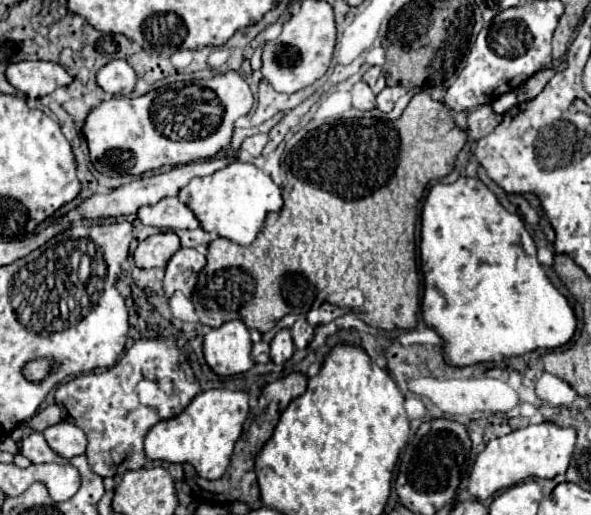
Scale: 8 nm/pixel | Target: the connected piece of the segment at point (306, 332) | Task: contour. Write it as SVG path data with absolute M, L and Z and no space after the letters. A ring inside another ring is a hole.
M298 320L290 330L294 345L298 350L305 349L314 334L314 327L309 325L306 320Z

